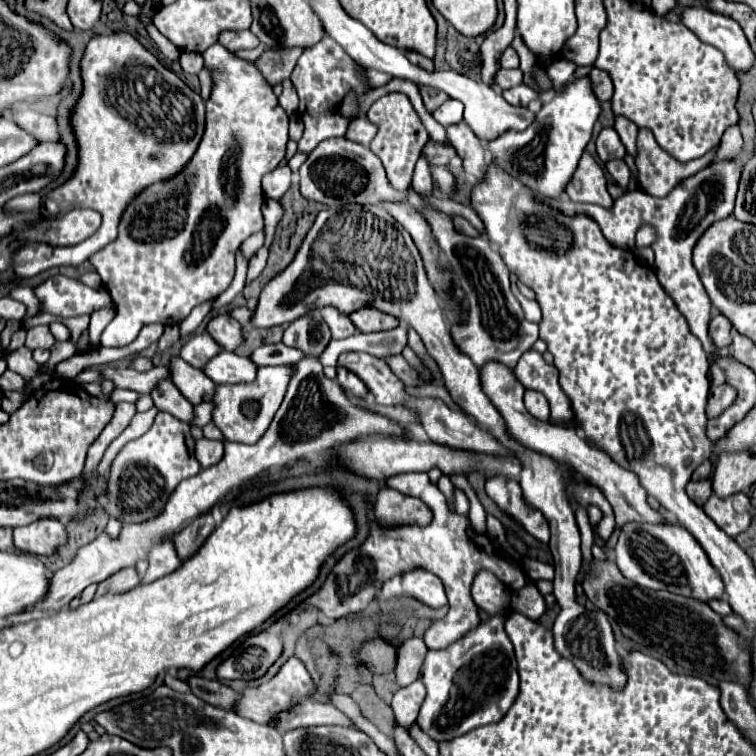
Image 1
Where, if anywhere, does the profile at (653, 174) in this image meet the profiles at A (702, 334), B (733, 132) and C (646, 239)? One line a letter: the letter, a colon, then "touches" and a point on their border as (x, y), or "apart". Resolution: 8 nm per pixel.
A: touches (675, 186)
B: touches (716, 151)
C: apart

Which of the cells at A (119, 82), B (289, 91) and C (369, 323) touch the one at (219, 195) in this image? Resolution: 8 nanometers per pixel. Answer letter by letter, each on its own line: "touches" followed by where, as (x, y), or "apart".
A: touches (155, 184)
B: touches (282, 107)
C: apart

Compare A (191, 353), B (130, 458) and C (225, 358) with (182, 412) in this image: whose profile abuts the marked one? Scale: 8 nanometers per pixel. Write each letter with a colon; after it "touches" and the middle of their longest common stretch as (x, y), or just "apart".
A: apart
B: touches (172, 415)
C: apart

